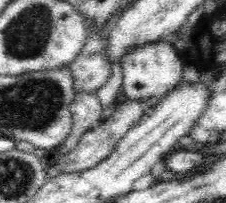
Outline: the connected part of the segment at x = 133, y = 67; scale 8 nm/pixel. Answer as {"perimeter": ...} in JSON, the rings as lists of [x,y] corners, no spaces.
{"perimeter":[[[166,40],[135,44],[126,49],[119,60],[122,73],[122,87],[126,97],[131,99],[149,98],[152,103],[157,101],[166,91],[173,89],[181,80],[182,60],[177,49]]]}

